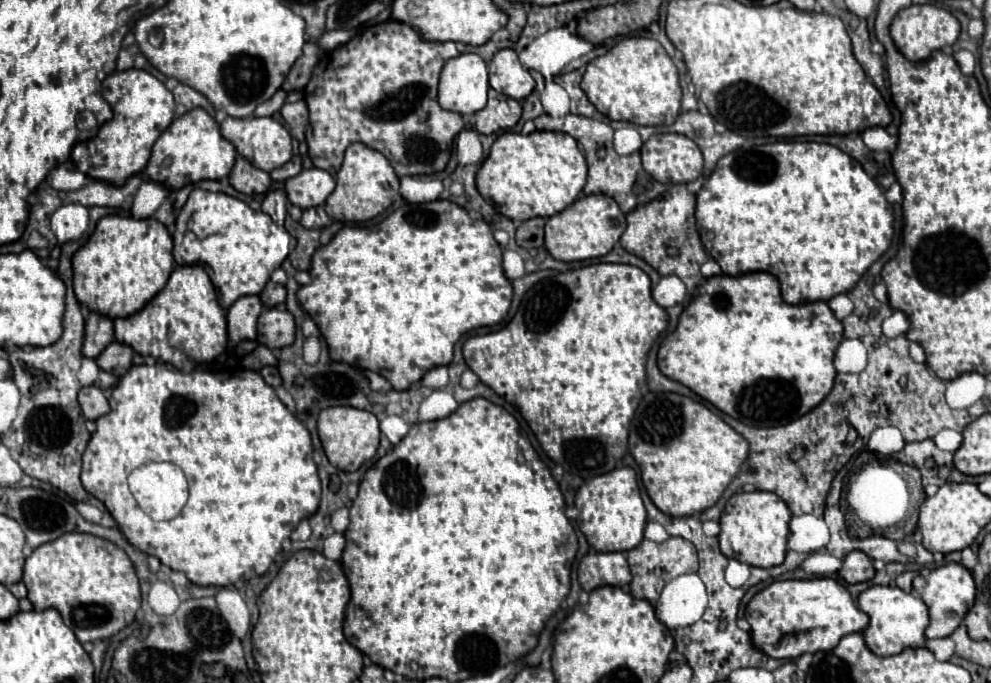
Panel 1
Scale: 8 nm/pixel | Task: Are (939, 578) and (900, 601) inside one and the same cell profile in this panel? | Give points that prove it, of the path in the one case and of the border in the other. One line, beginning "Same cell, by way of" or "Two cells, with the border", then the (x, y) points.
Two cells, with the border (915, 593), (929, 607), (930, 624), (925, 632), (928, 641)

